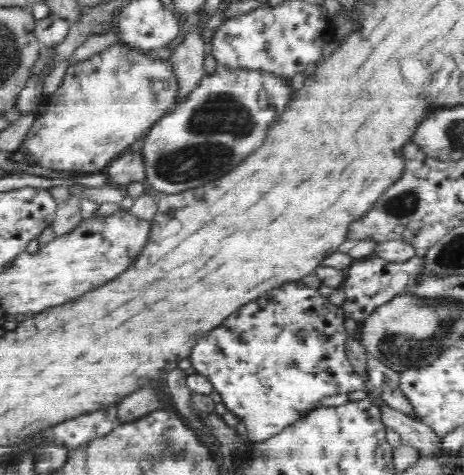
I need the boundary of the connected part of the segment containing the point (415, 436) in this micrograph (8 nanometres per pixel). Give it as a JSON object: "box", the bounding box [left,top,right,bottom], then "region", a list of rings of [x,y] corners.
{"box":[377,401,441,459],"region":[[[381,401],[377,403],[377,407],[383,427],[389,431],[395,431],[401,438],[402,446],[419,450],[424,459],[437,453],[441,441],[430,427],[417,421],[417,418],[395,410]]]}

